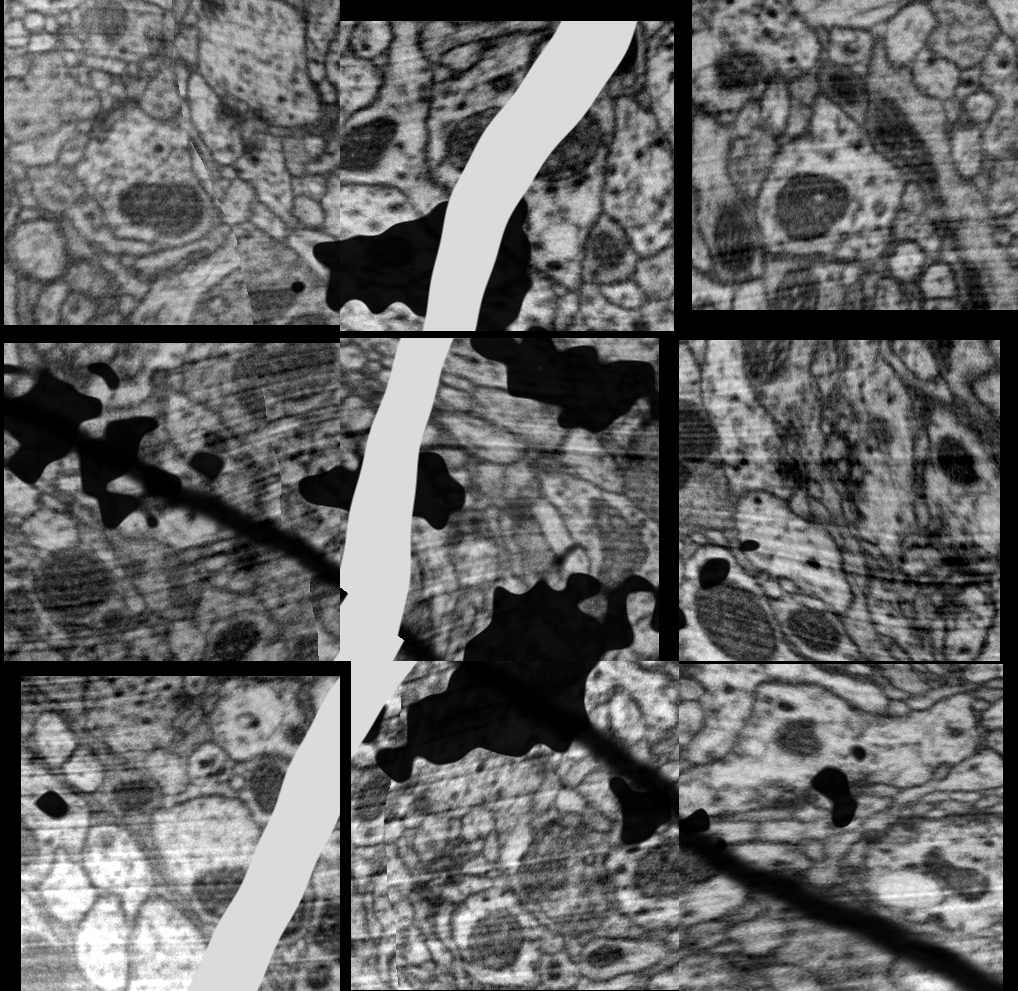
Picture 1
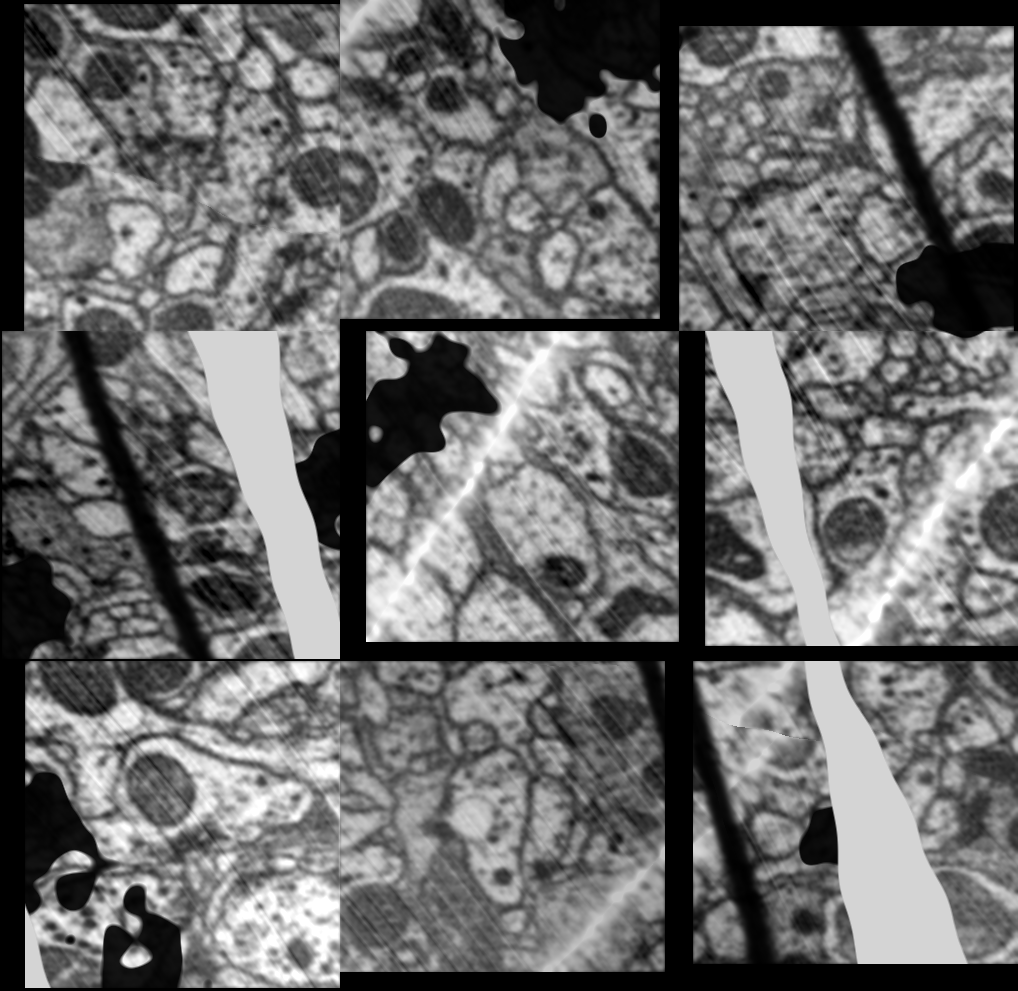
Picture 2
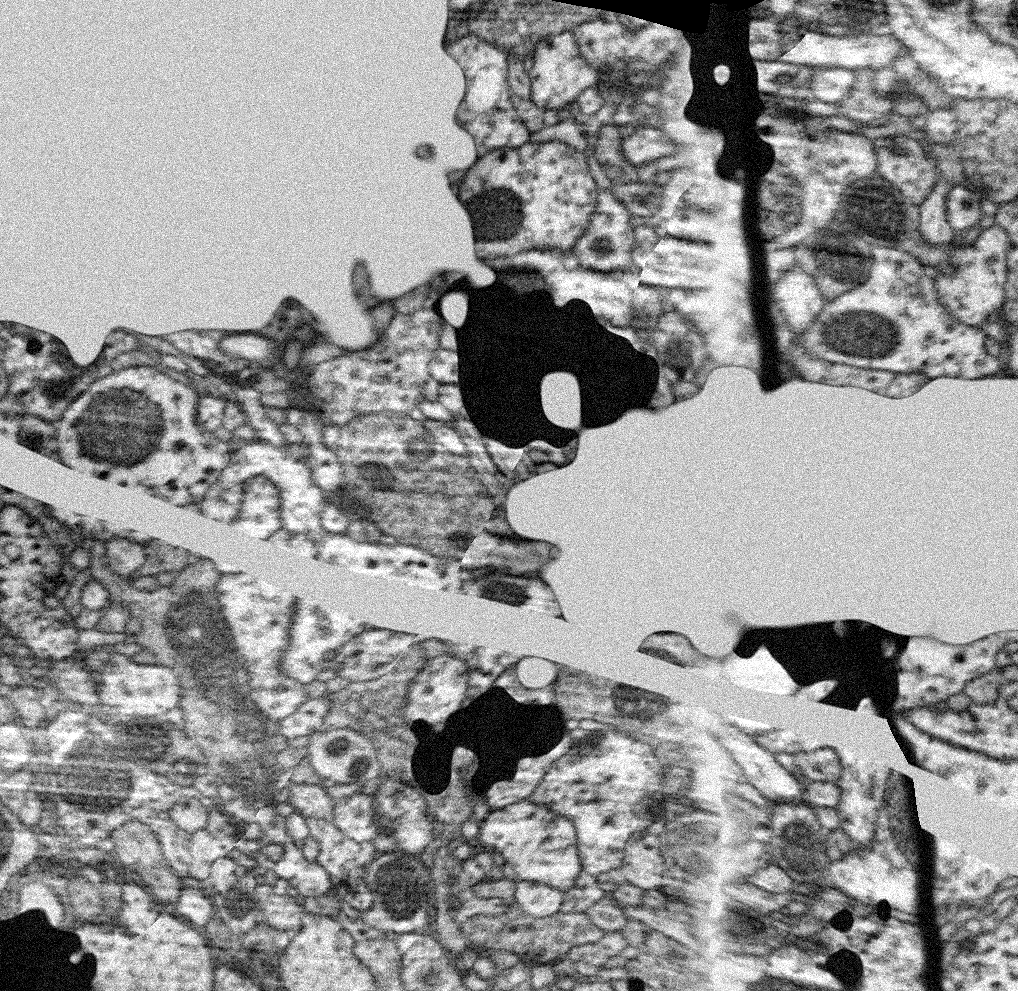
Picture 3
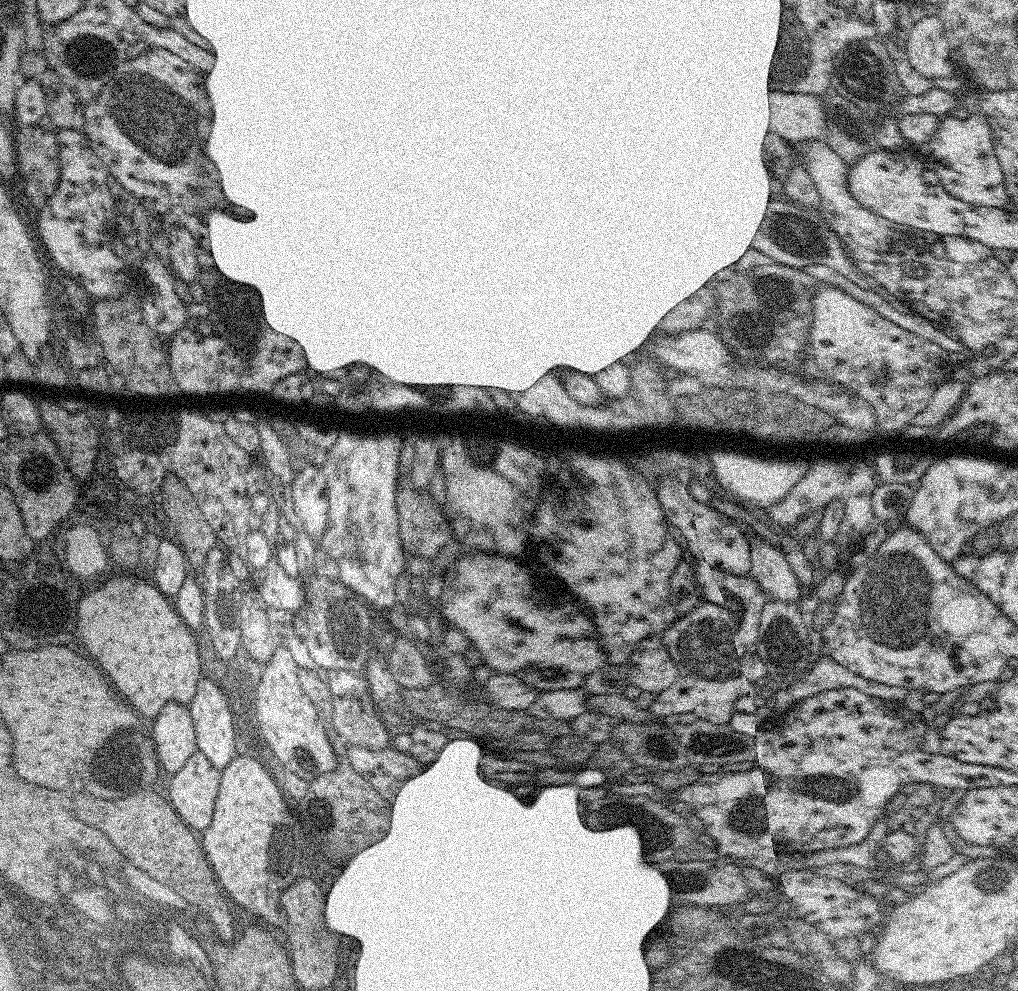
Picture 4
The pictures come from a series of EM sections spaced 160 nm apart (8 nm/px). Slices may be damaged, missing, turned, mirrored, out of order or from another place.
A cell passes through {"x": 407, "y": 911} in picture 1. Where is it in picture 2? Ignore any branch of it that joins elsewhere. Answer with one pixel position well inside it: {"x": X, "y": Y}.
{"x": 659, "y": 546}

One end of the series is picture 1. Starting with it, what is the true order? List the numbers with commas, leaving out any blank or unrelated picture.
1, 2, 3, 4

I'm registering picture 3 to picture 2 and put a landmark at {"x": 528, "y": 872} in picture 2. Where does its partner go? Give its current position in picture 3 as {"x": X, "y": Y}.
{"x": 311, "y": 672}

